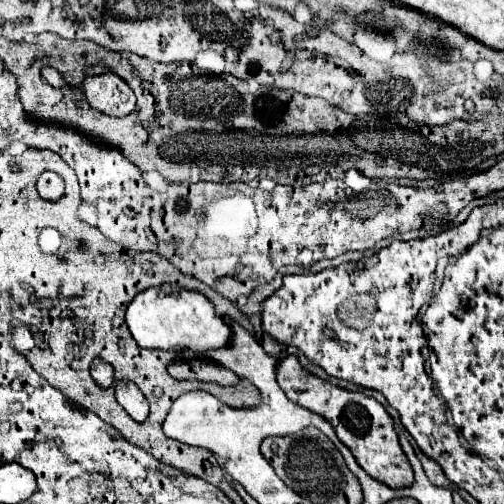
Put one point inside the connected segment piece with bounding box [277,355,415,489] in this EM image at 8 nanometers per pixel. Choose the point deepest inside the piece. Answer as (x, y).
(362, 423)

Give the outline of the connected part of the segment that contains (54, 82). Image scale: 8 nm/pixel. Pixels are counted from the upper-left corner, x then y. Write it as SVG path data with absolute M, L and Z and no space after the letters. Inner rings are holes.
M45 67L43 69L43 79L51 85L51 87L65 87L67 83L65 83L65 79L61 77L61 73L57 71L57 69L53 69L53 67Z

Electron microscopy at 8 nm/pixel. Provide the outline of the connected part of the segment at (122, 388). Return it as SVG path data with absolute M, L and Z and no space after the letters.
M119 381L115 385L115 397L123 405L123 409L135 419L145 421L149 415L149 403L145 395L139 391L139 387L131 381Z

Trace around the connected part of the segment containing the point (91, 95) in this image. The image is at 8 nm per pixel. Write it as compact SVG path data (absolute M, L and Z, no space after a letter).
M115 73L85 77L81 91L93 109L111 117L127 117L135 109L133 89Z

